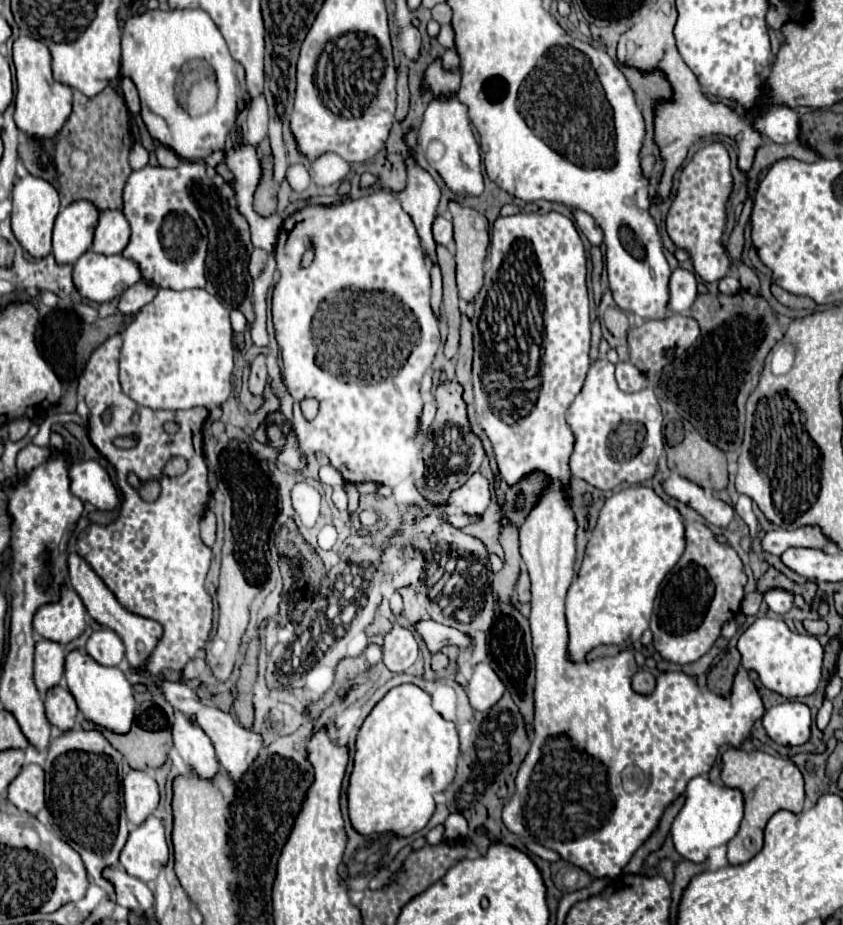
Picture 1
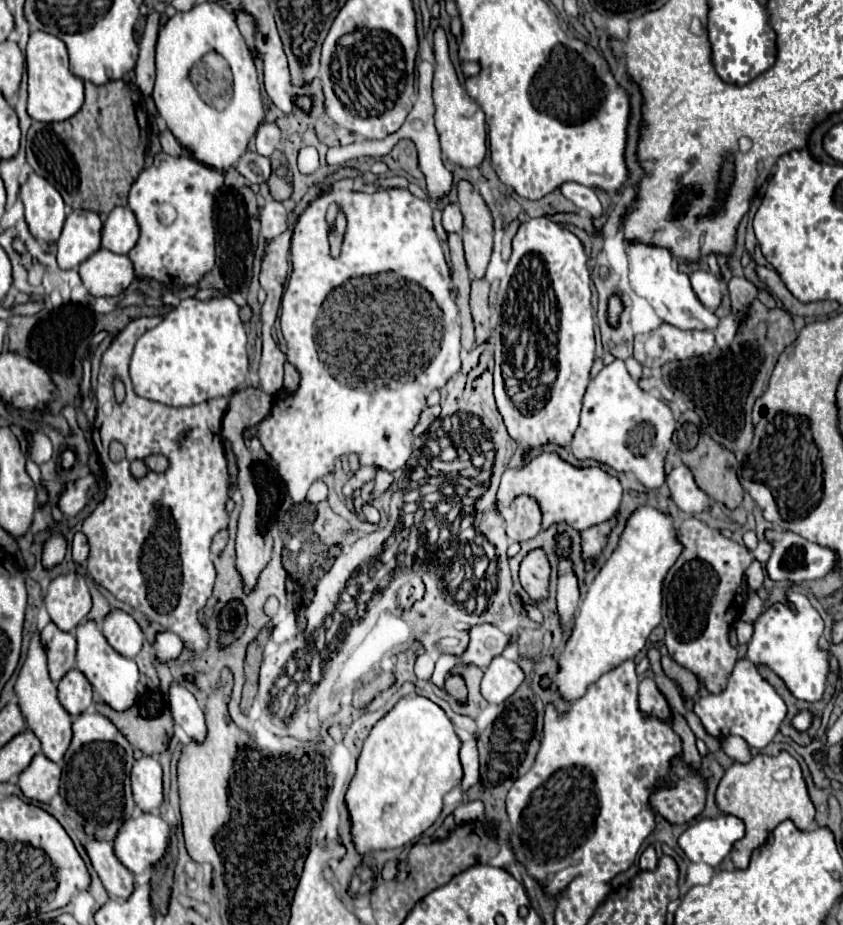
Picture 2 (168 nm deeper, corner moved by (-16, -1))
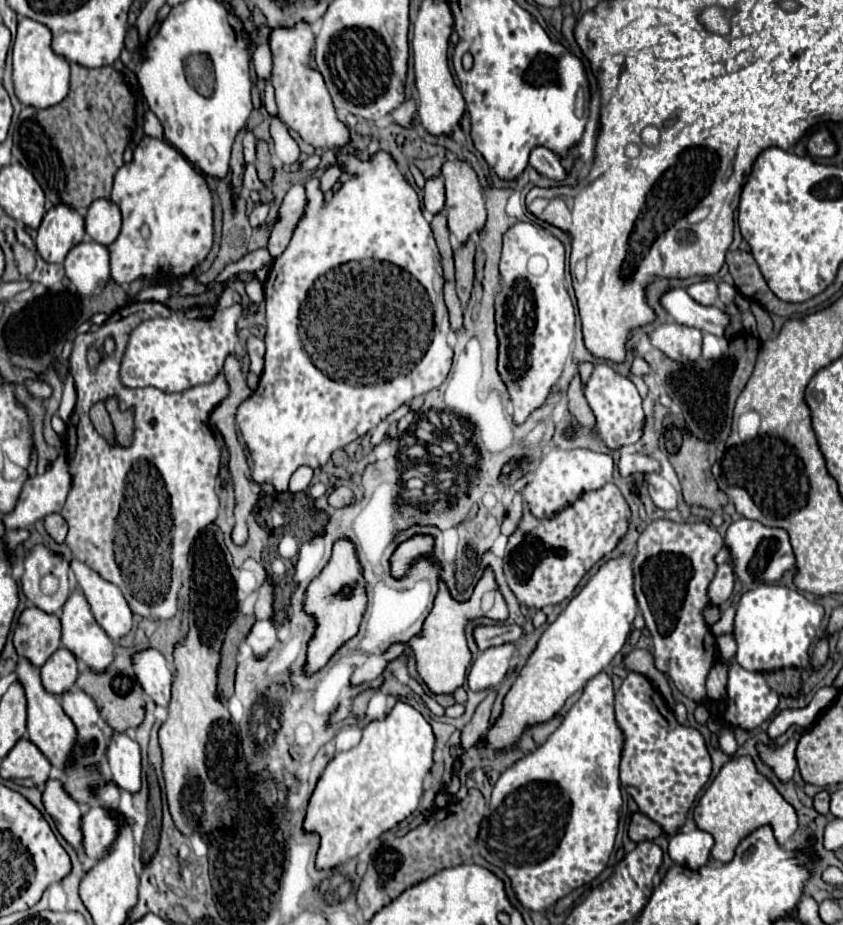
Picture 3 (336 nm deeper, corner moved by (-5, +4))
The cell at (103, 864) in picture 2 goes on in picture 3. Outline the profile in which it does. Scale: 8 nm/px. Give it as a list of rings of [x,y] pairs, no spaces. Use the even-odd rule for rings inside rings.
[[[47,780],[45,792],[43,792],[43,806],[49,812],[49,816],[55,820],[57,830],[61,836],[73,844],[79,852],[81,848],[81,810],[69,794],[65,794],[65,788],[61,786],[61,780]]]

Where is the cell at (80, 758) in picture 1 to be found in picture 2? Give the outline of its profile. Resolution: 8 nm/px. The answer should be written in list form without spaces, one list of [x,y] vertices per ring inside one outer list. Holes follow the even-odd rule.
[[[82,713],[72,721],[72,743],[62,759],[62,795],[68,817],[78,823],[88,837],[110,841],[116,839],[120,823],[134,817],[134,797],[130,789],[130,769],[134,749],[124,735],[100,713]]]

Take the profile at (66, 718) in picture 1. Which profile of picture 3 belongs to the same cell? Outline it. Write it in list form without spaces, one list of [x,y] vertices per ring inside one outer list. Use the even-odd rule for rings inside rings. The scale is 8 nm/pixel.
[[[61,648],[57,650],[57,654],[53,654],[53,658],[49,658],[49,662],[45,662],[45,666],[41,666],[41,680],[47,692],[59,696],[65,690],[69,690],[79,674],[79,664],[77,658]]]

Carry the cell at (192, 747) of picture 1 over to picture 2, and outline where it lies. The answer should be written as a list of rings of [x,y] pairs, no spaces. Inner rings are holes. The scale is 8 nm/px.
[[[172,685],[170,709],[172,709],[174,721],[188,733],[188,737],[194,743],[204,743],[204,739],[208,735],[204,707],[198,703],[198,699],[184,685]]]

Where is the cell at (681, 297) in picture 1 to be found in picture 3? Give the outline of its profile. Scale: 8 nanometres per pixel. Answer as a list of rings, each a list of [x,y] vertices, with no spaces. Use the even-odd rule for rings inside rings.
[[[703,280],[703,282],[697,282],[697,284],[693,284],[693,286],[689,286],[687,288],[687,294],[695,300],[695,302],[699,302],[699,304],[705,304],[705,306],[709,306],[709,304],[715,304],[717,302],[717,284],[713,282],[713,280]]]

